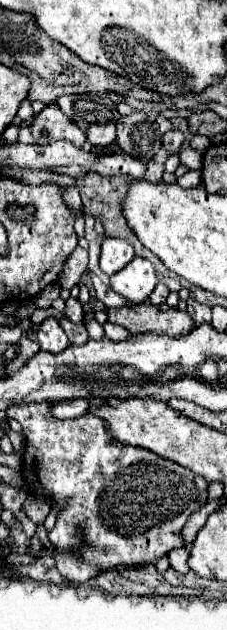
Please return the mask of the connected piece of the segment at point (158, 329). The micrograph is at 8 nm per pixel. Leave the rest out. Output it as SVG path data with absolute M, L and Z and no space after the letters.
M141 303L137 307L121 307L121 309L105 309L111 323L123 325L133 335L137 333L159 333L169 337L185 335L193 329L193 321L189 313L179 311L177 307Z

